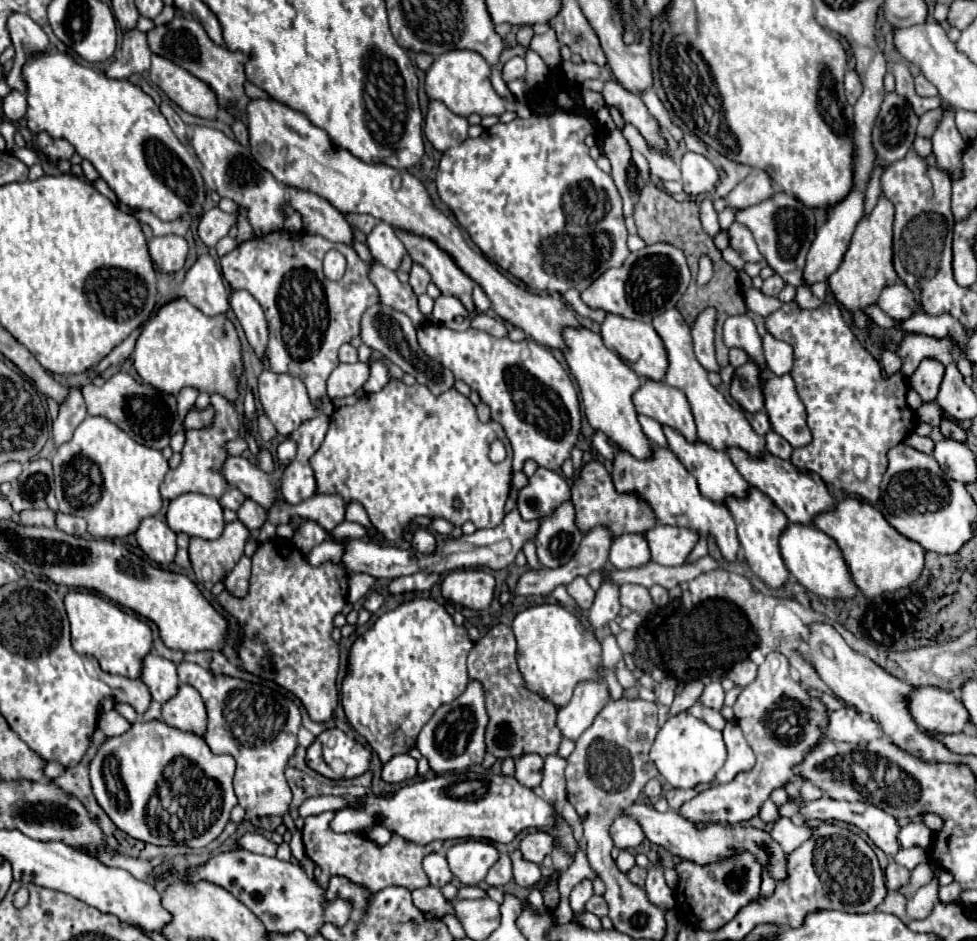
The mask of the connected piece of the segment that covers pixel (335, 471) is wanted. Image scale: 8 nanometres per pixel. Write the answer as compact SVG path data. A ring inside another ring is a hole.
M390 380L380 392L366 394L354 406L342 406L332 414L330 430L310 464L316 474L318 494L340 494L346 502L358 500L364 504L374 530L386 542L396 542L418 516L444 518L454 526L468 520L478 528L498 526L510 490L512 448L504 428L494 420L480 422L470 398L454 388L434 396L422 384L406 386L402 380ZM494 440L506 446L506 460L500 464L492 464L488 458ZM456 500L460 500L460 508L454 508Z

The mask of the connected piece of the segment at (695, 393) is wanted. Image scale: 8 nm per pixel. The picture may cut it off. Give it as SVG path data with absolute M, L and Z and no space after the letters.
M676 308L666 310L662 316L656 316L652 320L652 326L658 332L658 336L662 338L666 356L668 356L668 370L666 370L664 382L674 388L680 388L686 394L690 408L692 408L694 422L696 422L698 438L716 450L726 450L728 446L736 446L736 448L746 450L750 456L760 456L766 450L764 438L752 430L746 414L742 410L736 410L732 404L728 404L726 398L720 394L720 390L710 384L708 372L702 368L702 364L694 356L692 334L682 314Z

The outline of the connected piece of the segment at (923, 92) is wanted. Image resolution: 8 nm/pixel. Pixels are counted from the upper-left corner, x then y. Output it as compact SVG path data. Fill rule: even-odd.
M920 74L914 82L916 82L916 92L918 92L918 96L938 96L938 88L934 88L934 84L928 82L922 74Z

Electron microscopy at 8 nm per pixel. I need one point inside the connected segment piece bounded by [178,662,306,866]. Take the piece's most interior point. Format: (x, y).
(259, 728)

